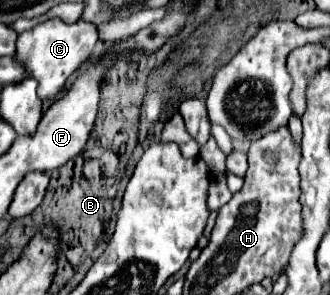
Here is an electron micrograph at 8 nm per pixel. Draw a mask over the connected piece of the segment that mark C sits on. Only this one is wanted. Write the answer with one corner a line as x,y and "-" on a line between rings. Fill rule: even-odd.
54,17
18,35
16,57
26,63
28,75
38,81
38,95
42,99
52,99
64,89
68,77
74,75
76,69
88,61
96,43
98,43
98,29
94,23
82,19
76,23
66,23
60,17

